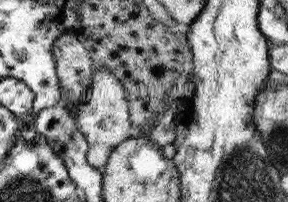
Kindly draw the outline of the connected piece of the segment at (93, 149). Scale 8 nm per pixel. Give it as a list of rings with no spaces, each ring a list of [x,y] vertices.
[[[99,67],[97,73],[92,77],[90,84],[92,91],[91,97],[87,102],[73,102],[69,92],[61,87],[60,104],[69,108],[71,115],[76,118],[77,128],[85,135],[87,139],[87,162],[103,171],[113,149],[123,142],[123,139],[135,138],[142,134],[142,129],[131,123],[129,119],[129,103],[127,103],[127,93],[123,83],[111,73],[107,67]]]

